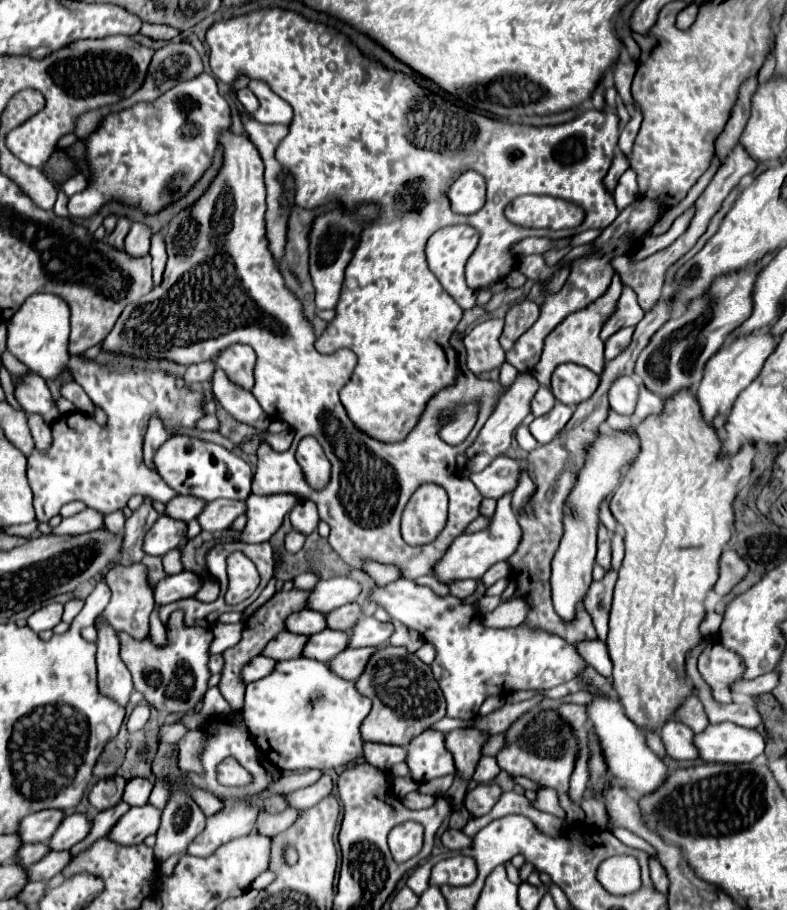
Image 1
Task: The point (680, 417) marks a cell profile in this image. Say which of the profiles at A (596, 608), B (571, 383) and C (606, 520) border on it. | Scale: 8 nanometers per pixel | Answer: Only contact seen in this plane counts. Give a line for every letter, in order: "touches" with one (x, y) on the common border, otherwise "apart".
A: touches (610, 607)
B: apart
C: touches (611, 512)

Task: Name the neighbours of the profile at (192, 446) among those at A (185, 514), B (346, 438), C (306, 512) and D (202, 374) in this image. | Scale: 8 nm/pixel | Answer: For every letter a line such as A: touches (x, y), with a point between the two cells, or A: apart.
A: touches (192, 495)
B: touches (250, 483)
C: apart
D: apart

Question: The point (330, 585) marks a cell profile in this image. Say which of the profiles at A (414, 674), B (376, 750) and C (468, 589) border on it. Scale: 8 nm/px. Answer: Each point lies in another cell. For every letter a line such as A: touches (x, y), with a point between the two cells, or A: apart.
A: apart
B: apart
C: apart

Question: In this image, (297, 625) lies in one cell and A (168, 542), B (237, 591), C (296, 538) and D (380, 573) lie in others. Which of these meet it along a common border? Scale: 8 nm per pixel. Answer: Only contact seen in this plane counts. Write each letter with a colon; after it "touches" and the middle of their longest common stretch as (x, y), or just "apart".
A: apart
B: apart
C: apart
D: apart

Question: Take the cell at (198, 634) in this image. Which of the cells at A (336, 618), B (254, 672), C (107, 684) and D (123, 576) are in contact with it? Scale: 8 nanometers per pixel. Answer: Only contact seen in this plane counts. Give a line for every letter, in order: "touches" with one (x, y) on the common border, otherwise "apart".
A: apart
B: apart
C: touches (124, 663)
D: touches (132, 637)

